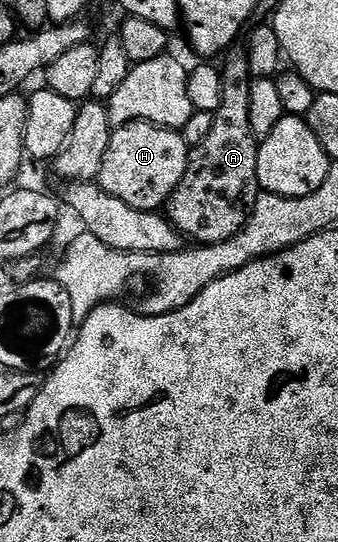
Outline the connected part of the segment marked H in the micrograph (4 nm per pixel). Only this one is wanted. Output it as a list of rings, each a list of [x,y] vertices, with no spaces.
[[[134,120],[112,131],[97,182],[113,198],[121,198],[121,202],[142,212],[153,212],[166,205],[185,178],[188,155],[189,145],[182,131]]]

